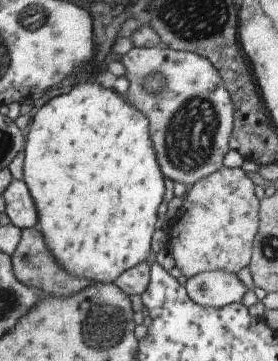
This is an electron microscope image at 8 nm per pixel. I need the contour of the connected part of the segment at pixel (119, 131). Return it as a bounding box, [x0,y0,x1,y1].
[23,81,165,283]

